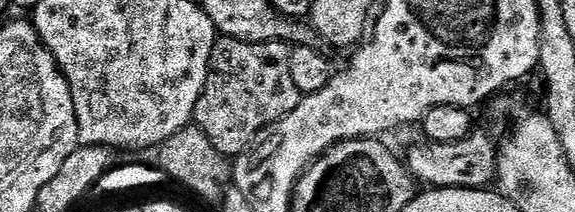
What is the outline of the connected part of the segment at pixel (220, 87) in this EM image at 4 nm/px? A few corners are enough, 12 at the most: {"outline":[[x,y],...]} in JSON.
{"outline":[[216,40],[193,121],[242,154],[305,95],[281,40]]}

